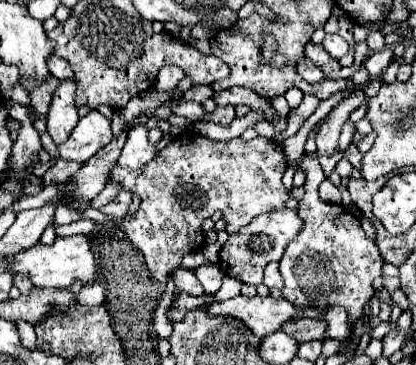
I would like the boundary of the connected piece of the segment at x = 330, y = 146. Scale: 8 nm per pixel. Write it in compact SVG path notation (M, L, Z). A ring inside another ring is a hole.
M354 88L350 92L350 96L346 96L336 108L332 108L330 114L326 114L314 128L314 140L318 146L318 152L326 152L326 154L334 154L334 150L338 148L338 138L342 132L342 126L348 122L352 110L360 108L366 102L366 94L362 88Z

